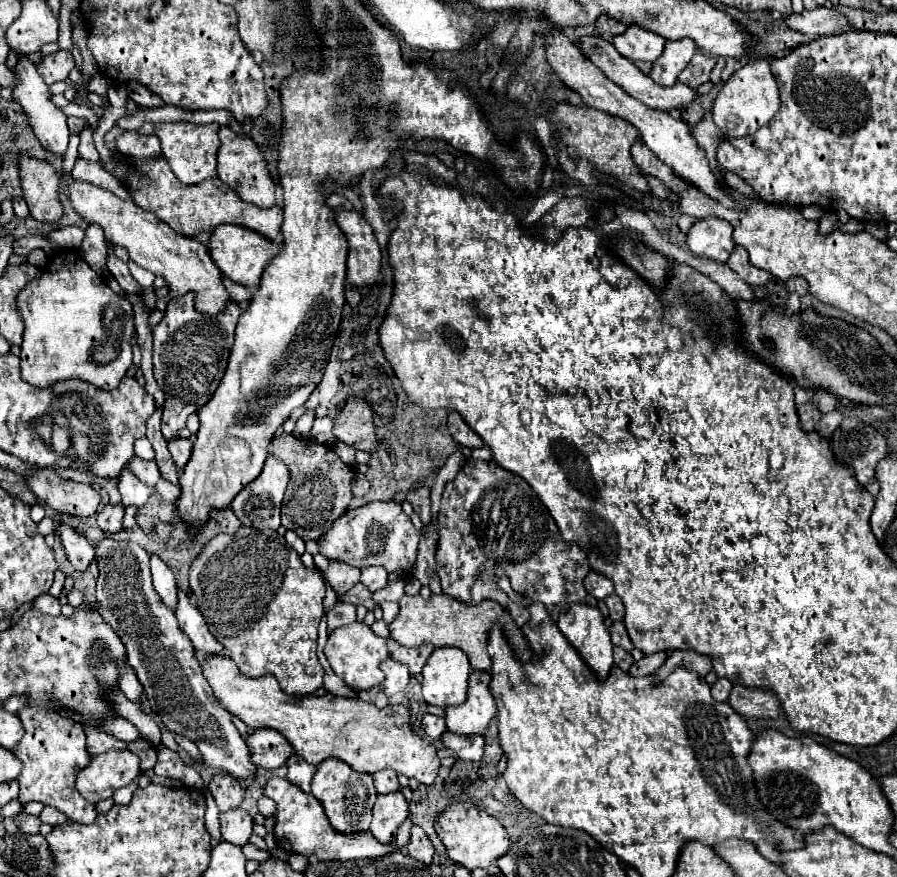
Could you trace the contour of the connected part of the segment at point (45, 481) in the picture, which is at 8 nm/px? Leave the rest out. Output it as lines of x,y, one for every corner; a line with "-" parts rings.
38,466
34,472
24,474
24,478
30,492
58,514
86,518
98,510
100,494
92,486
60,478
52,468

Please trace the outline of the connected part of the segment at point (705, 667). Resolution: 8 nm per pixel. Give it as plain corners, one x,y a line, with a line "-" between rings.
674,650
668,654
666,662
656,670
656,676
666,678
676,666
684,670
694,670
700,676
706,676
712,670
712,660
706,654
694,652
694,650

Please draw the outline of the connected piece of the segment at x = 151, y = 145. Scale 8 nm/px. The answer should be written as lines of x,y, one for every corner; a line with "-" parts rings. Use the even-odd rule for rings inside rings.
136,130
124,132
116,138
116,150
126,156
136,158
148,158
148,156
160,156
160,142
158,136
146,136

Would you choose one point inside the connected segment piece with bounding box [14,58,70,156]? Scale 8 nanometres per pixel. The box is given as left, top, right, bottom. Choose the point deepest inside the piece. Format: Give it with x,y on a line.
49,122

